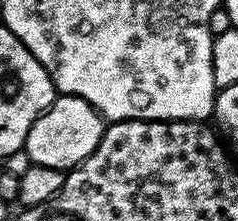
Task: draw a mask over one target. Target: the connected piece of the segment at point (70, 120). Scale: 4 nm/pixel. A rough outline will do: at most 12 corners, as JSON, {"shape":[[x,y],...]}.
{"shape":[[55,96],[26,136],[31,165],[69,171],[100,143],[104,118]]}

